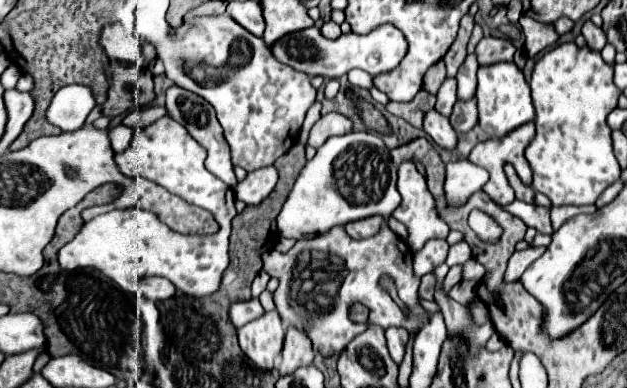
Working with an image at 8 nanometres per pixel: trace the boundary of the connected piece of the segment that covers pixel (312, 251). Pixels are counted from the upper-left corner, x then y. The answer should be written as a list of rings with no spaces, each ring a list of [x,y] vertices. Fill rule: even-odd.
[[[383,225],[377,235],[359,241],[351,239],[343,227],[333,227],[325,235],[297,241],[287,253],[263,253],[263,271],[279,279],[273,299],[283,323],[301,327],[301,331],[309,335],[313,349],[323,357],[341,353],[351,339],[365,331],[365,325],[355,323],[349,317],[351,305],[355,303],[365,305],[371,313],[371,321],[383,329],[395,325],[405,327],[409,333],[417,333],[423,323],[429,321],[429,313],[421,307],[421,279],[413,273],[413,253],[409,251],[407,243],[399,239],[387,225]],[[381,275],[391,275],[395,279],[399,299],[411,311],[409,317],[403,315],[401,307],[379,285]]]

